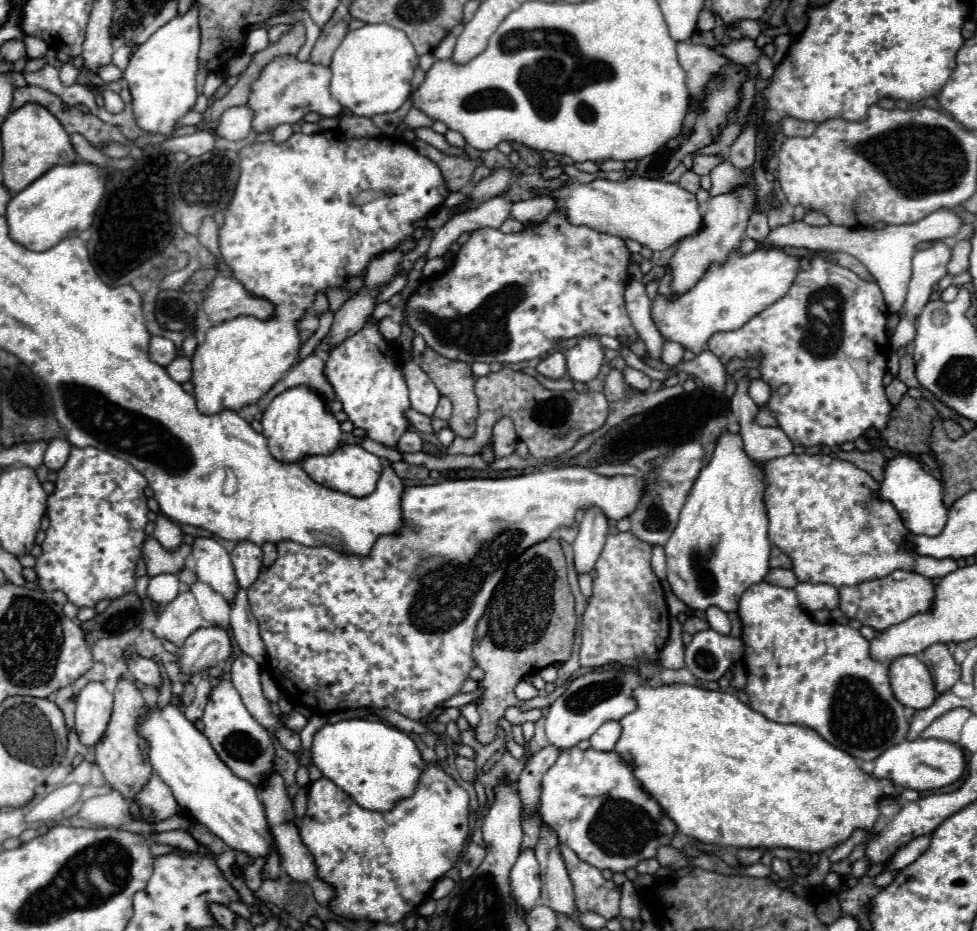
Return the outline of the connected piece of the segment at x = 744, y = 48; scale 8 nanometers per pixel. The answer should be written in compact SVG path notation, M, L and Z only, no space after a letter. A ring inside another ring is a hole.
M742 38L742 40L734 40L726 46L718 46L716 48L720 54L728 56L732 62L742 64L742 66L752 66L758 62L760 58L760 48L756 46L756 42L752 38Z

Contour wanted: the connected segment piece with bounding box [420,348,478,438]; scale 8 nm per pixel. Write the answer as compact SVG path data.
M428 348L420 356L420 368L432 378L432 382L436 384L440 394L452 402L454 410L452 410L452 418L448 420L448 424L454 430L454 434L462 436L462 438L470 438L474 434L476 418L478 418L478 398L474 394L474 374L472 374L470 366L460 362L460 360L448 360L448 358L444 358L438 352Z

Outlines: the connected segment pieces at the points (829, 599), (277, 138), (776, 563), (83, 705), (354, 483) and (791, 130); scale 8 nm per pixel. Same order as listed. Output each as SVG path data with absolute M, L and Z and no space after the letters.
M798 582L796 584L796 594L798 602L806 612L816 612L820 608L834 610L840 606L840 596L838 590L830 584L808 584L808 582Z
M280 124L278 128L274 128L274 132L272 132L272 140L276 142L276 144L282 144L282 142L286 142L290 136L294 134L294 130L292 130L292 126L290 124Z
M772 548L770 566L772 566L772 568L792 568L792 560L790 560L784 552L780 552L778 548Z
M88 682L76 696L76 732L84 746L96 746L112 714L112 694L102 682Z
M346 444L340 446L336 452L328 454L328 456L308 456L300 462L300 466L304 468L304 472L318 484L350 494L354 498L364 498L368 494L372 494L376 490L376 482L380 478L382 472L382 462L378 456L366 452L362 446L358 444Z
M784 116L782 120L782 130L784 130L784 136L812 136L812 132L816 130L816 122L804 122L804 120L798 120L798 118L792 118L792 116Z

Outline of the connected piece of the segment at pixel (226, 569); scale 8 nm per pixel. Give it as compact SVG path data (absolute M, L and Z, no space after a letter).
M196 538L192 556L196 560L198 580L212 586L212 590L222 594L224 600L232 606L238 592L238 580L224 546L214 538Z

